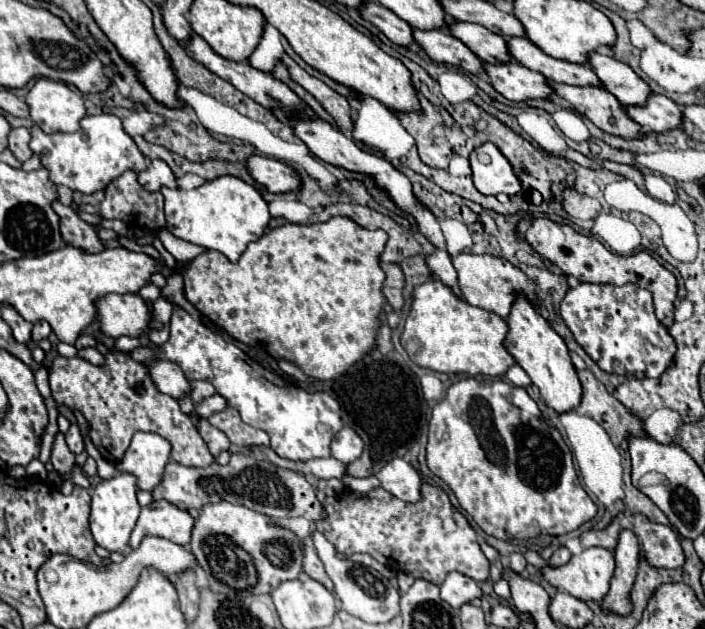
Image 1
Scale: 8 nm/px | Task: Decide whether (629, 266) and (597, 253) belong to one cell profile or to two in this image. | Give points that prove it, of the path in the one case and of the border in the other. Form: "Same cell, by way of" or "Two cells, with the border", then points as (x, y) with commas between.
Same cell, by way of (613, 261)

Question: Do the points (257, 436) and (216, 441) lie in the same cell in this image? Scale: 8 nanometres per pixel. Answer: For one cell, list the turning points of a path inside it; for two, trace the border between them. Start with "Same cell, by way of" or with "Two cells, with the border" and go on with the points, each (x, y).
Two cells, with the border (207, 419), (210, 425), (223, 431), (231, 443)

